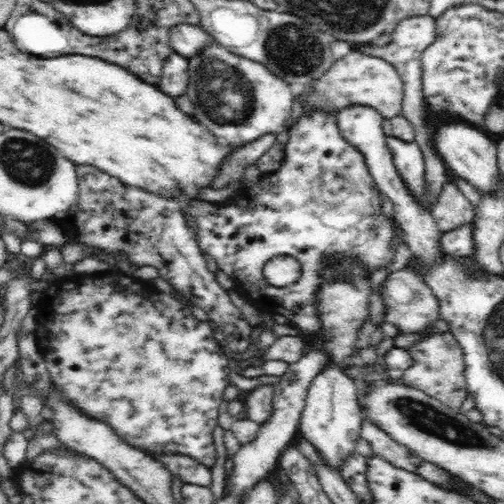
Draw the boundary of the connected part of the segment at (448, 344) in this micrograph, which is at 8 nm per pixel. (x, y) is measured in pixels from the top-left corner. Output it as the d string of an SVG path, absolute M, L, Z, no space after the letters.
M452 332L432 333L406 350L412 356L412 366L398 373L400 382L458 410L467 396L467 383L462 347L452 336Z

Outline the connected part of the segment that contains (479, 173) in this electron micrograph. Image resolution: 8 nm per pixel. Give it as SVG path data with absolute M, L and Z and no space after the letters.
M451 121L434 130L433 146L452 175L464 178L481 193L499 189L499 182L503 178L497 165L498 146L488 138L485 129L462 121Z

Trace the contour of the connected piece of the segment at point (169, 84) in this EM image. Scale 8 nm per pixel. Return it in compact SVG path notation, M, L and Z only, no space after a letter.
M178 53L169 54L163 61L163 70L158 78L159 90L170 94L170 96L180 96L186 94L188 90L188 59Z

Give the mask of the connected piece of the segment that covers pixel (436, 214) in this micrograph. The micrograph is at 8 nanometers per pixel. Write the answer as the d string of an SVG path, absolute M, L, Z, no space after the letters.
M453 182L444 185L431 214L442 233L456 230L475 219L471 202Z

